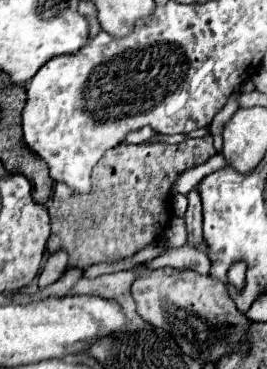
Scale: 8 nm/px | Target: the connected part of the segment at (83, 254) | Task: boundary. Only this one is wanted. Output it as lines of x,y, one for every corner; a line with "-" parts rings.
204,135
200,139
186,139
180,145
168,143
142,143
142,145
116,145
114,149
106,151
104,157
96,163
92,171
92,191
88,195
74,193
66,183
56,183
54,197
48,203
52,235
48,241
48,251
56,253
60,247
70,255
70,267
88,269
96,263
114,263
124,257
132,257
138,249
144,249
152,243
164,225
168,223
168,197
176,177
190,167
196,167
208,161
214,155
212,135

